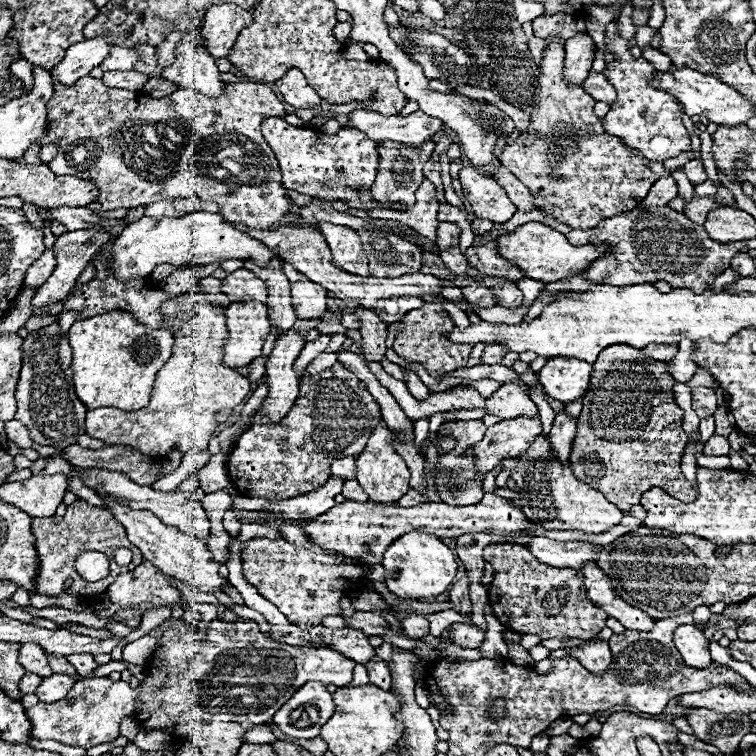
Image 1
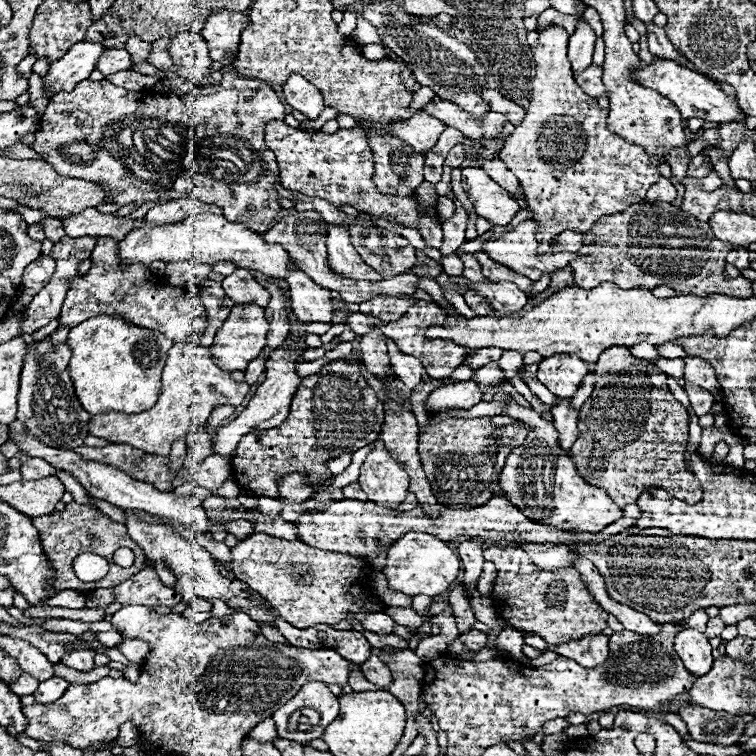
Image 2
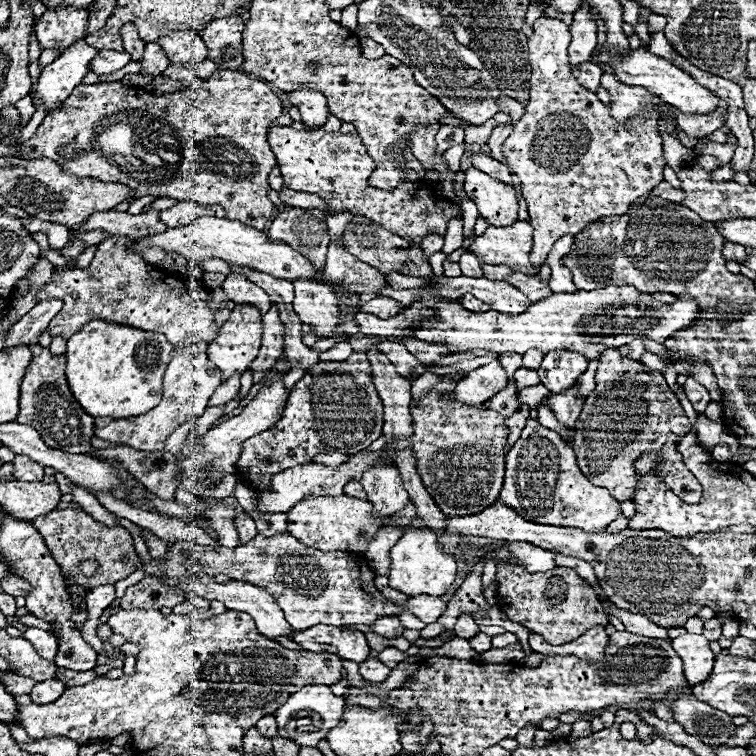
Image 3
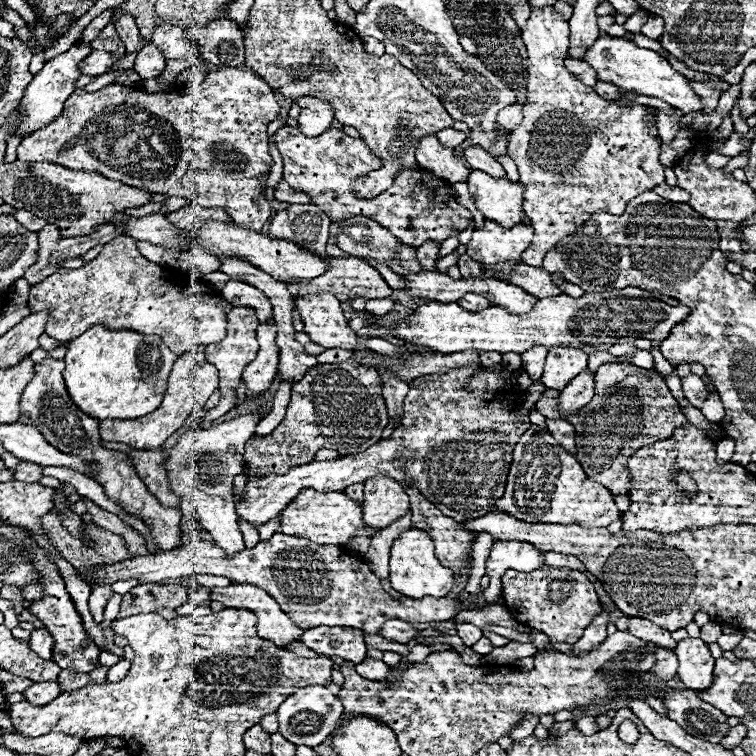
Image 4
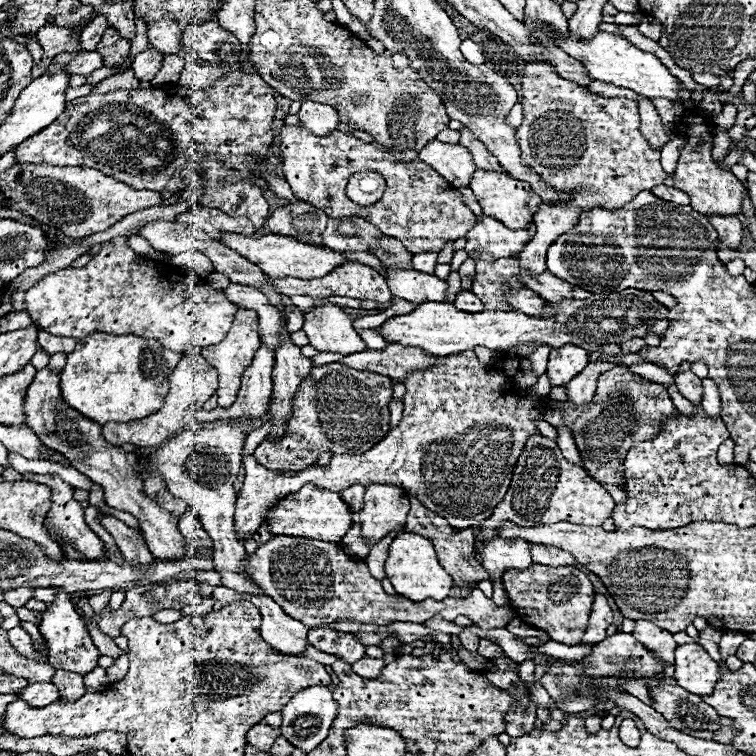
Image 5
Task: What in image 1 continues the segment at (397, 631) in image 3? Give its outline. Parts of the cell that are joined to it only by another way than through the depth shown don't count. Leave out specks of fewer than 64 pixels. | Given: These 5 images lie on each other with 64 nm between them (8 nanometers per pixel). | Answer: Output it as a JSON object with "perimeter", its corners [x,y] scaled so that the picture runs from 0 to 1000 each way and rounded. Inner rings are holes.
{"perimeter":[[[468,810],[463,817],[452,815],[460,831],[471,831],[471,833],[481,833],[484,839],[495,839],[495,841],[505,841],[508,839],[508,815],[505,812],[495,812],[495,810]]]}

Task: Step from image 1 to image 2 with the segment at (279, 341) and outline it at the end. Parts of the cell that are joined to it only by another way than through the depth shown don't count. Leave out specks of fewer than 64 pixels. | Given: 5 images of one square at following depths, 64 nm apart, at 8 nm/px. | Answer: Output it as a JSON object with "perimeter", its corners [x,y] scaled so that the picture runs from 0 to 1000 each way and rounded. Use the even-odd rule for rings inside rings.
{"perimeter":[[[381,447],[378,452],[373,452],[362,466],[360,466],[360,474],[354,474],[352,479],[352,500],[347,505],[347,511],[341,513],[339,524],[331,529],[331,534],[325,537],[325,542],[312,553],[307,556],[302,563],[294,563],[288,571],[286,571],[286,590],[283,590],[283,601],[294,601],[299,606],[299,611],[307,608],[307,601],[312,598],[312,590],[317,585],[317,579],[333,569],[354,569],[354,566],[365,566],[376,558],[376,553],[381,553],[381,545],[384,545],[384,532],[394,516],[394,508],[397,508],[397,497],[392,495],[389,484],[392,484],[392,455]]]}

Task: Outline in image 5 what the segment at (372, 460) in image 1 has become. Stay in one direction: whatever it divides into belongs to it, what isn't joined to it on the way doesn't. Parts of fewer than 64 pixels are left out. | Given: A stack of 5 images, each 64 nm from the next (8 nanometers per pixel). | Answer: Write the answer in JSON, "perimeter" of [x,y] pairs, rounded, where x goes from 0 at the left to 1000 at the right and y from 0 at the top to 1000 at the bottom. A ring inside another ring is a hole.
{"perimeter":[[[489,640],[481,653],[481,672],[476,675],[476,696],[481,712],[495,722],[519,701],[529,704],[542,675],[540,653],[529,643]]]}

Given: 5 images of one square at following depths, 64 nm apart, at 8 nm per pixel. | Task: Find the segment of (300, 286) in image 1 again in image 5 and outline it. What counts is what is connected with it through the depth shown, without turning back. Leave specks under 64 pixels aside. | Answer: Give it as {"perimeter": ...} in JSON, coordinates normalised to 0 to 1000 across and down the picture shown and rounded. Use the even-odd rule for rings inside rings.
{"perimeter":[[[426,402],[402,413],[402,439],[410,455],[423,466],[468,468],[484,463],[484,455],[466,434],[466,423],[450,405]]]}

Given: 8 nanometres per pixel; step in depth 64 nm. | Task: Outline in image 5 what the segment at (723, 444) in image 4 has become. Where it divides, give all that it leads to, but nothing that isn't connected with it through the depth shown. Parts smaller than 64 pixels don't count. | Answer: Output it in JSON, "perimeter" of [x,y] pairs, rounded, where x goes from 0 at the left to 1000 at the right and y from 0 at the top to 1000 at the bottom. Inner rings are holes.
{"perimeter":[[[960,582],[950,593],[950,611],[952,614],[968,614],[968,606],[971,606],[971,585]]]}

